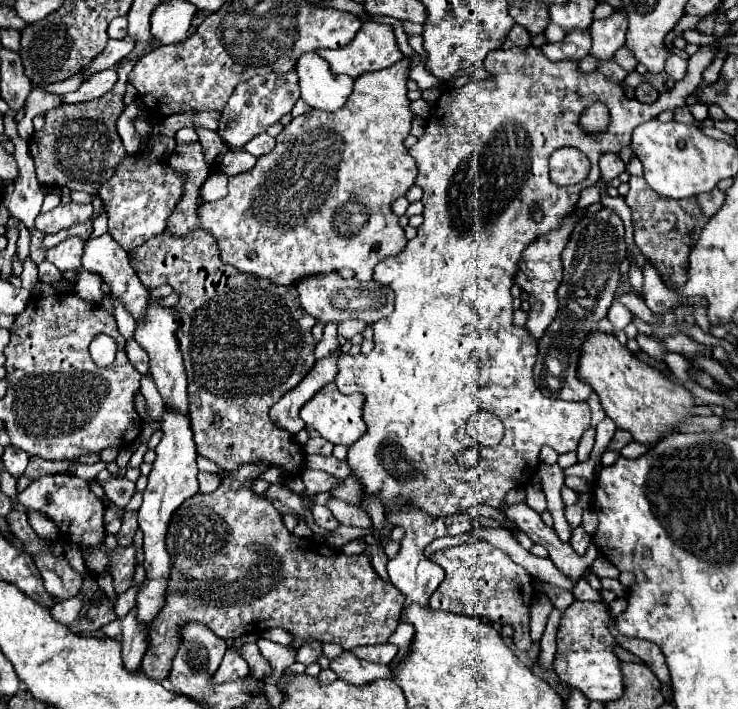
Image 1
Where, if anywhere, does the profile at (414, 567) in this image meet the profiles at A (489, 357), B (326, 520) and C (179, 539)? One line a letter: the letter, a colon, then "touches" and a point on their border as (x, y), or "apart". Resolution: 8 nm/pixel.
A: touches (426, 511)
B: apart
C: touches (399, 591)

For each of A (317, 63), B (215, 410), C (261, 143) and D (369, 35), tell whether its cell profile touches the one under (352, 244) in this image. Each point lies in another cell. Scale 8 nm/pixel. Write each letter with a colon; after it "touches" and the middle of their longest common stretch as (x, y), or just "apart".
A: touches (339, 108)
B: touches (235, 267)
C: touches (270, 151)
D: touches (380, 69)

